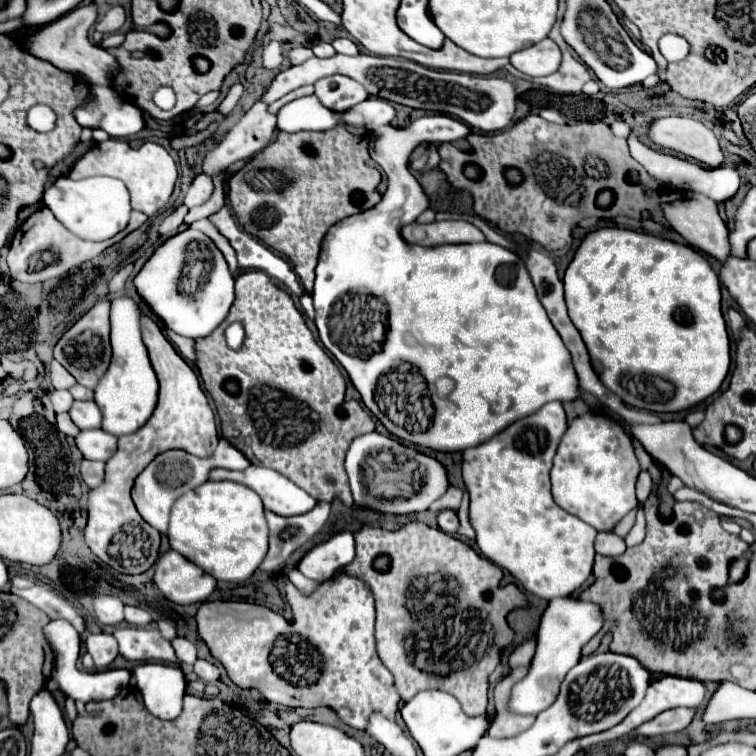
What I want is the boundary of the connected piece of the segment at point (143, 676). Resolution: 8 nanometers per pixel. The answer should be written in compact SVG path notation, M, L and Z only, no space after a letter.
M144 663L132 667L136 675L136 687L140 689L146 709L160 719L176 719L182 711L184 697L184 673L174 665Z

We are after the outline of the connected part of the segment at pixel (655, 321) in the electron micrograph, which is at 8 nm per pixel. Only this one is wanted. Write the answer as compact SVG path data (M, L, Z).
M620 227L596 229L592 233L588 233L582 239L580 247L576 249L574 259L570 261L566 275L564 275L564 289L566 289L568 315L588 347L594 371L598 373L600 381L612 393L616 393L626 405L636 407L636 409L648 409L648 411L654 409L654 413L684 411L684 409L690 409L690 407L702 403L706 397L716 393L718 387L722 385L722 381L730 369L730 339L728 339L726 323L724 323L724 317L720 311L720 299L722 299L720 297L720 281L718 281L718 275L714 273L714 269L710 267L710 263L704 259L704 255L700 255L690 245L674 243L670 239L662 239L662 237L654 237L654 235L638 233L638 231L630 231L630 229L620 229Z

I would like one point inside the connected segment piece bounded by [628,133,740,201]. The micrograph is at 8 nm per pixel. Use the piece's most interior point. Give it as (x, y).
(721, 183)

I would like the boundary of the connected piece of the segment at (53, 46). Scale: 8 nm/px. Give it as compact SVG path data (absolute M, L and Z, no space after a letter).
M96 3L76 7L74 11L66 13L64 17L56 19L54 23L50 23L50 25L38 29L36 33L32 33L30 37L26 37L24 47L28 53L36 55L38 59L48 61L62 71L80 75L82 79L86 79L92 85L94 83L96 85L110 85L112 77L118 73L118 63L110 53L106 53L104 49L100 49L98 45L88 41L88 29L94 25L96 17L98 17Z

